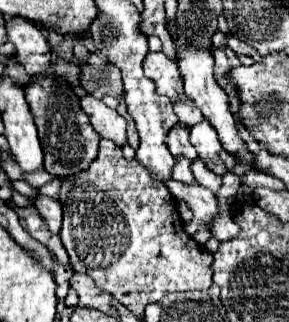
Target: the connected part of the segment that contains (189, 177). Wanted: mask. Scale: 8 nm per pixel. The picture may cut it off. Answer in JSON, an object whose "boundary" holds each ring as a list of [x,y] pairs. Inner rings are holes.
{"boundary":[[[178,159],[176,161],[176,169],[172,169],[172,179],[180,181],[180,183],[196,183],[194,175],[192,175],[192,169],[190,169],[190,161],[184,161],[184,159]]]}

